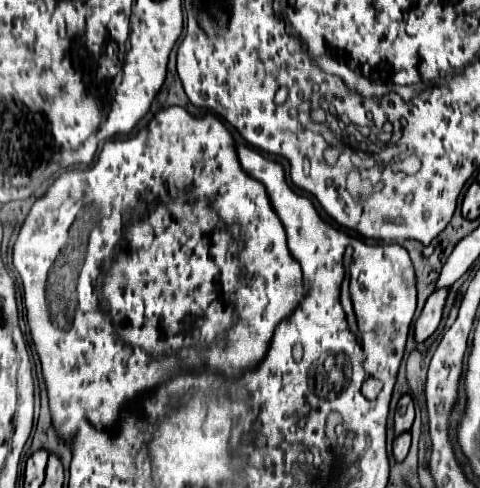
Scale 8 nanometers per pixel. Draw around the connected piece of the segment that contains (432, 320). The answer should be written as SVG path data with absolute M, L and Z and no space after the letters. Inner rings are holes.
M449 288L445 290L437 290L429 296L419 320L415 322L415 340L417 342L425 342L439 326L441 318L443 318L443 308L449 296Z

